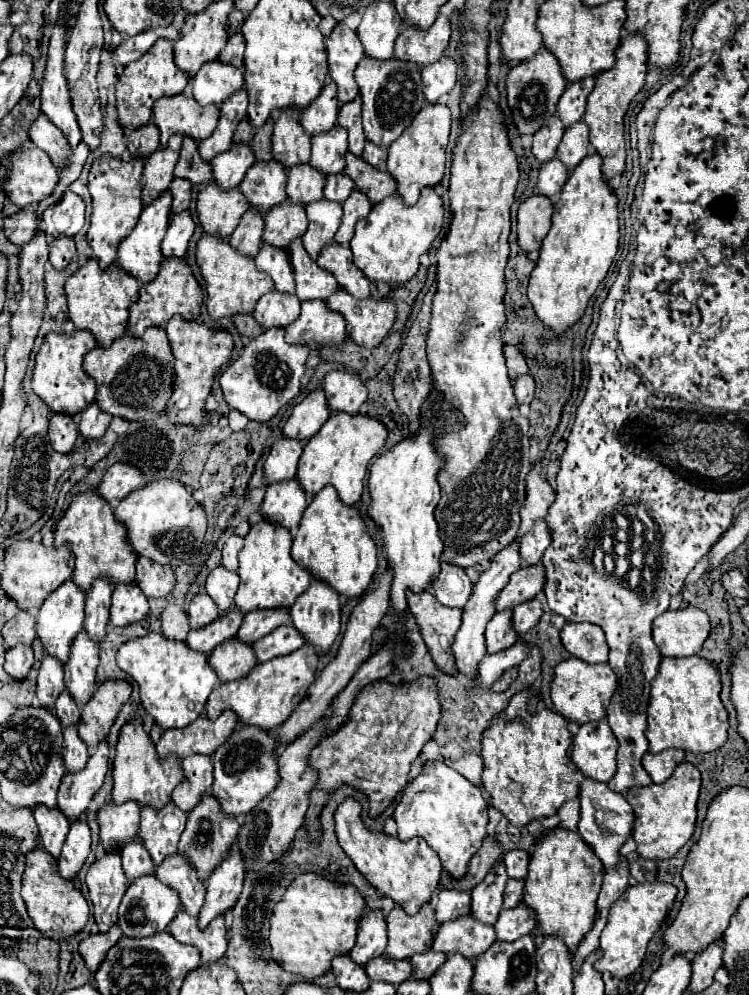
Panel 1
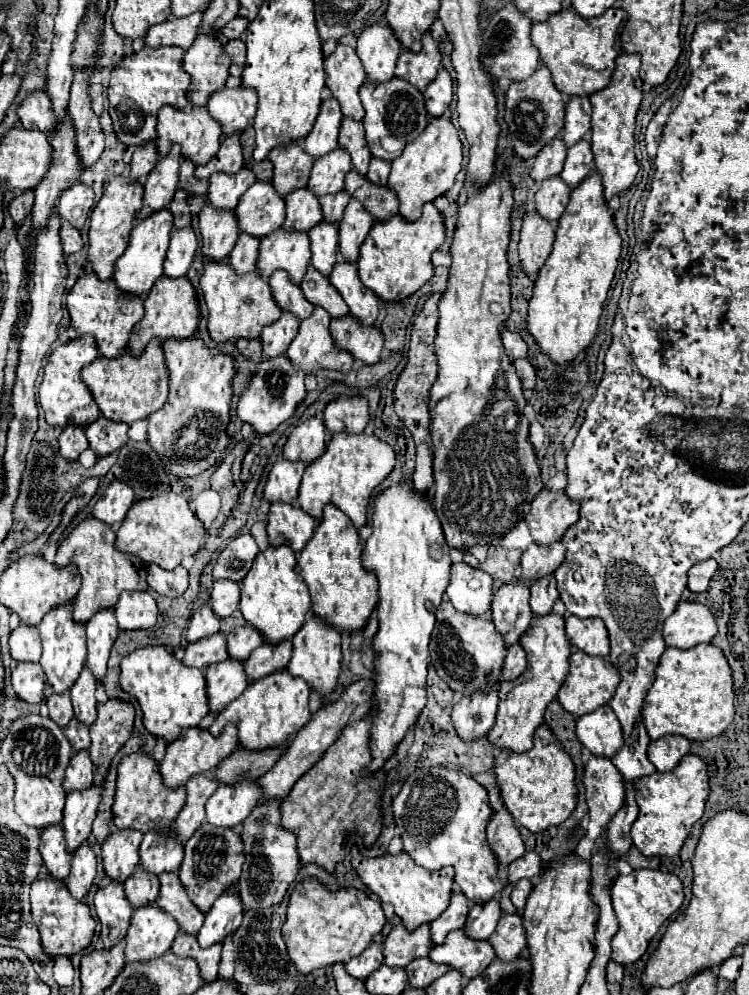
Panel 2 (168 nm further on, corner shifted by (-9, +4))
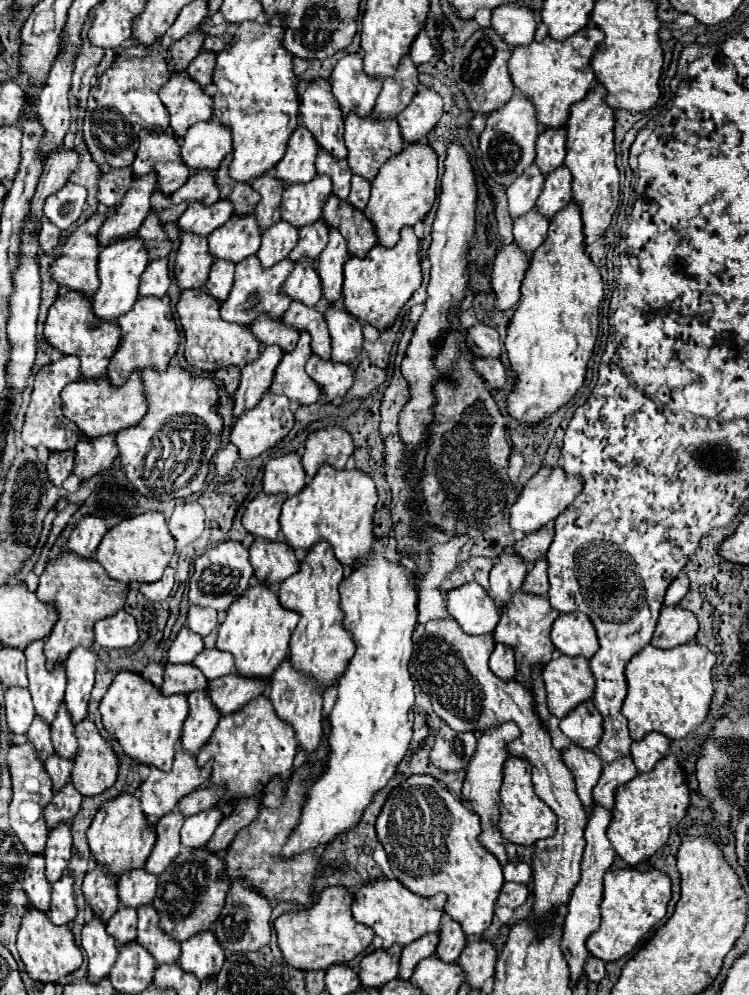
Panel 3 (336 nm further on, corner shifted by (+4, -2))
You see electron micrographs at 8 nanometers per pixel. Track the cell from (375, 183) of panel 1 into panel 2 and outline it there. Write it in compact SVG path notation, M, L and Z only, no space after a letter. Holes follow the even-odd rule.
M349 171L345 175L345 187L343 187L351 197L355 197L365 211L373 215L375 221L387 221L389 217L397 215L397 199L395 193L387 187L373 185L369 179L357 175L357 171Z

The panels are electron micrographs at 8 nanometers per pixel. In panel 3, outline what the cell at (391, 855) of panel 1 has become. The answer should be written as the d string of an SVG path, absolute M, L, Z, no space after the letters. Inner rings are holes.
M376 879L370 883L364 883L356 893L354 893L354 903L352 903L352 913L356 921L370 925L376 935L384 939L384 949L392 947L394 943L398 945L408 945L414 939L422 937L422 933L438 931L440 929L440 917L444 913L444 893L436 893L434 897L420 897L416 893L410 893L398 879Z

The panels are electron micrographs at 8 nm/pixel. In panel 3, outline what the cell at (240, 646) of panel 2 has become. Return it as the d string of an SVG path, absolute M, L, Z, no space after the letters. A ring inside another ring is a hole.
M218 647L214 649L204 649L194 661L192 661L202 673L208 677L208 681L218 679L222 675L228 675L234 671L234 657L228 651L220 651Z

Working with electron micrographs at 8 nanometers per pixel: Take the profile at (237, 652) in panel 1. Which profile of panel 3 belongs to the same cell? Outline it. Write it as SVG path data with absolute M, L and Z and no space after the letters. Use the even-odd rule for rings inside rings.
M198 689L188 695L190 703L190 713L188 719L184 721L184 731L182 731L182 747L196 755L200 747L210 739L214 727L220 721L220 711L216 705L212 705L212 699L208 699L206 689Z

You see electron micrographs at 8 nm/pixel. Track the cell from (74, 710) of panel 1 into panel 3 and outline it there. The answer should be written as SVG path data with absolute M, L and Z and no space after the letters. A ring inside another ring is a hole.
M52 753L46 761L46 771L52 779L52 785L54 785L54 791L64 787L68 781L70 781L70 771L72 771L72 765L74 761L66 759L66 757L60 757L58 753Z

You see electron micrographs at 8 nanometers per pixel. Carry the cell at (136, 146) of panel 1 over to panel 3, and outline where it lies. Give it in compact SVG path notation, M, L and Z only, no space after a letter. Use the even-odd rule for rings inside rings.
M112 167L108 173L102 175L98 183L98 201L104 203L106 207L116 207L116 203L120 203L124 193L130 189L132 181L134 181L134 173L130 167L122 167L122 169Z

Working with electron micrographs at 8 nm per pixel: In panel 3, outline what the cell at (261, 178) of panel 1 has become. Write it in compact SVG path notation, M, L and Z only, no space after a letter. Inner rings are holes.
M254 213L232 215L220 229L214 229L208 235L210 253L218 259L230 259L234 263L254 255L260 249L260 241L262 231Z

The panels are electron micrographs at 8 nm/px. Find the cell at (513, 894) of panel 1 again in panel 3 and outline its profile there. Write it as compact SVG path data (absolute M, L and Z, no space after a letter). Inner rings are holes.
M506 883L504 889L500 891L498 897L498 905L506 905L510 909L516 909L518 905L522 905L528 897L528 887L522 883Z

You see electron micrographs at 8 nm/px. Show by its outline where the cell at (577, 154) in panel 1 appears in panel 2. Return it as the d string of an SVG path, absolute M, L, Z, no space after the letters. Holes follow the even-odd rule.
M579 141L571 149L567 149L565 167L559 177L571 189L575 189L591 171L593 171L593 153L591 153L591 145L587 141Z

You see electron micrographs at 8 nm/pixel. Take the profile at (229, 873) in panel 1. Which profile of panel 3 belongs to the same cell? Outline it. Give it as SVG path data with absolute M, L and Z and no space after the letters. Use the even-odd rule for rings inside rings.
M212 929L200 931L182 943L180 961L182 969L194 973L198 979L218 975L224 963L224 949Z

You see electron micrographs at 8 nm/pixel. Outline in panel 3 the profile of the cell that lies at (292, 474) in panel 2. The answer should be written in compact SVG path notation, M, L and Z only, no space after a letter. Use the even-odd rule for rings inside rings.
M264 491L256 495L254 501L248 503L242 525L246 531L250 531L254 537L266 537L266 539L278 539L280 533L280 509L286 499L286 493L266 495Z

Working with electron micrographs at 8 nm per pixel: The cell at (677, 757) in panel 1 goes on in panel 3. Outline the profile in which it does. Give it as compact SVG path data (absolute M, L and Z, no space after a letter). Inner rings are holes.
M650 733L648 737L632 743L632 759L640 773L648 773L654 765L670 753L670 739L662 733Z

